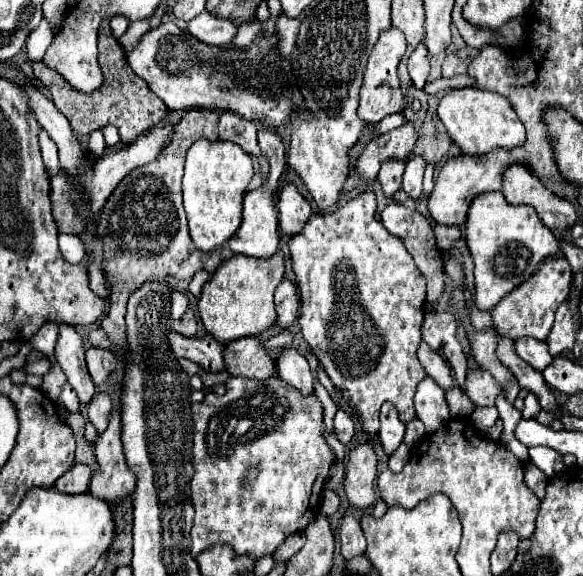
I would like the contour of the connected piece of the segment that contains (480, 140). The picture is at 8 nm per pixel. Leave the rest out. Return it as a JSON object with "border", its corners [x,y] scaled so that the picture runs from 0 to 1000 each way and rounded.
{"border":[[[816,151],[775,155],[758,168],[751,203],[765,217],[775,245],[799,269],[830,269],[847,259],[882,259],[899,248],[899,217],[885,203],[878,182],[868,168],[844,158]]]}

